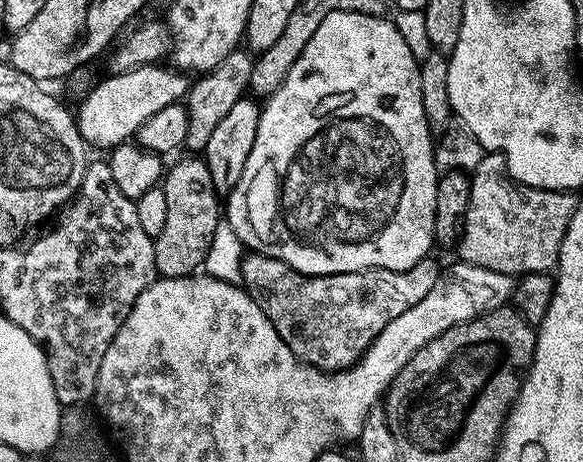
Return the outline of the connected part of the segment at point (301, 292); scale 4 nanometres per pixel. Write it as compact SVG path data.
M246 253L242 256L242 283L250 296L264 309L264 317L272 321L276 333L303 359L321 371L343 371L351 367L356 360L372 345L372 341L404 309L412 309L416 301L424 301L432 285L440 277L440 270L433 263L433 258L421 259L412 269L407 271L353 271L352 273L336 273L335 275L305 275L292 269L284 261L276 257Z

